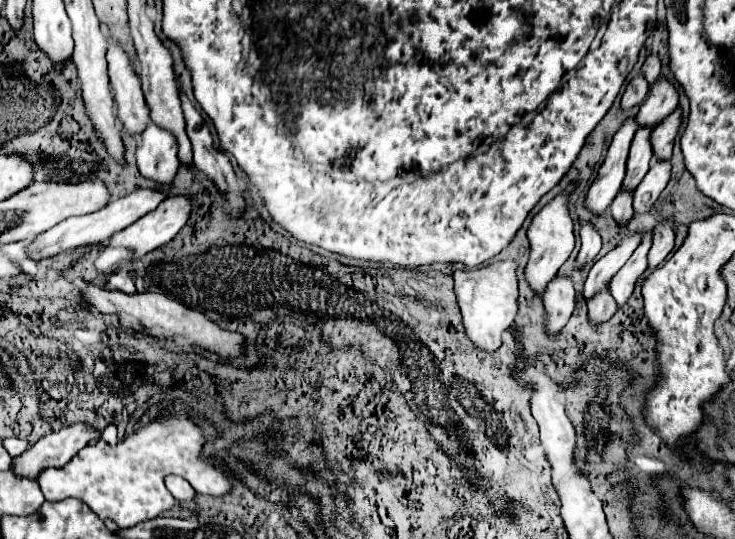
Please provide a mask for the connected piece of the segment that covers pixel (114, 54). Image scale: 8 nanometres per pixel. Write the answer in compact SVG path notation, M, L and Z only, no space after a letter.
M108 41L108 73L110 73L110 85L114 91L114 103L116 103L116 117L122 121L126 133L130 137L140 139L142 131L150 123L150 113L146 99L142 95L140 79L130 67L130 59L120 49L118 43Z

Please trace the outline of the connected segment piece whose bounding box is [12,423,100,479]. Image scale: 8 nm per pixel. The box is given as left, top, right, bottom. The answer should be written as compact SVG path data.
M86 423L64 427L42 437L38 443L20 453L20 457L14 457L12 471L16 471L20 477L38 479L44 469L66 465L92 439L100 439L100 433Z

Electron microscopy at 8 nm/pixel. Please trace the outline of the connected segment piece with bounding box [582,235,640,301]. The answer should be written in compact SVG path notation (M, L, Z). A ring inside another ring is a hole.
M630 235L622 243L618 243L616 249L612 249L606 257L598 259L588 273L588 279L584 281L582 297L588 301L588 297L596 295L600 291L606 291L612 277L622 269L622 265L630 259L630 255L636 251L638 245L640 245L640 237Z

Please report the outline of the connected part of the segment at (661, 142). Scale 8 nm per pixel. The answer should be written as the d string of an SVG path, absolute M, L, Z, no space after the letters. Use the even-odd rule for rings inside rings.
M676 109L672 115L668 115L654 131L650 137L650 145L652 145L652 153L656 161L668 161L672 155L672 145L674 145L674 137L678 133L680 127L680 109Z

